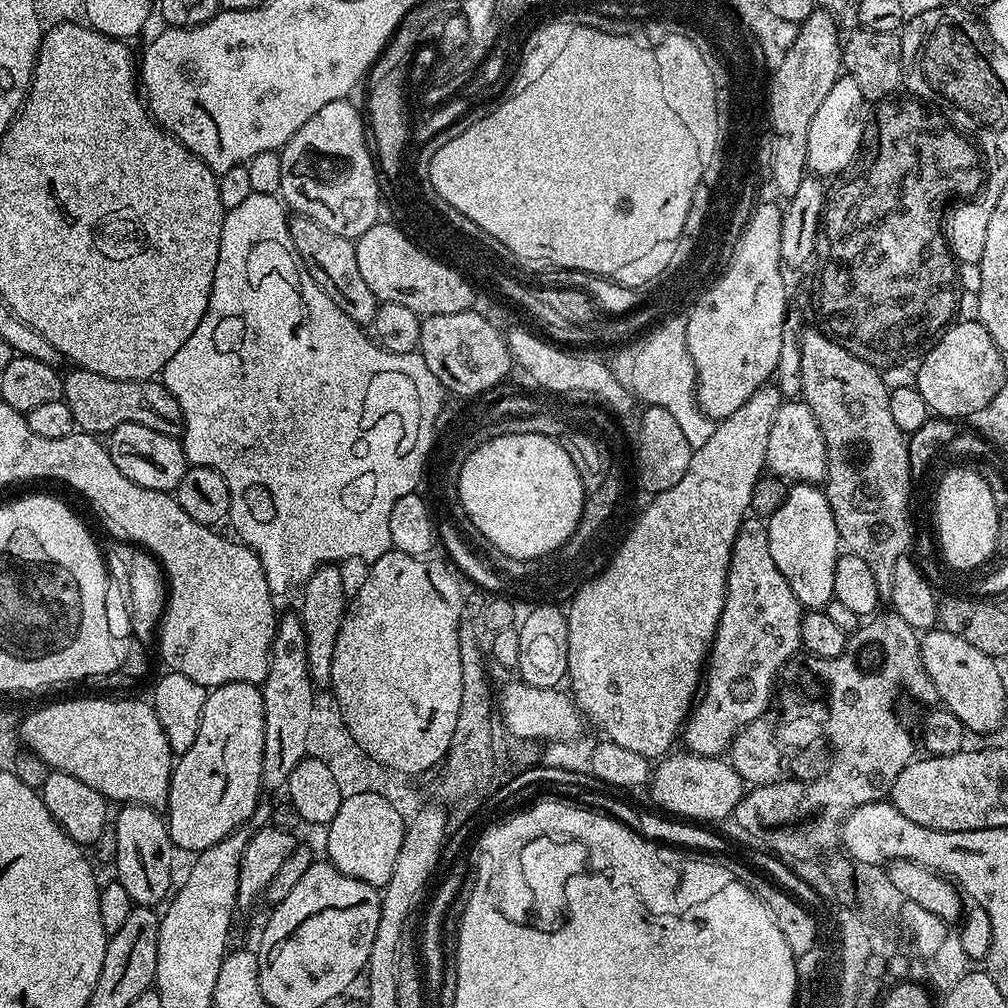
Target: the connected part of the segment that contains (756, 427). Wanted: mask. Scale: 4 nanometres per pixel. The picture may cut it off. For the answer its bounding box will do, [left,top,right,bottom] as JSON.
[566,382,781,758]

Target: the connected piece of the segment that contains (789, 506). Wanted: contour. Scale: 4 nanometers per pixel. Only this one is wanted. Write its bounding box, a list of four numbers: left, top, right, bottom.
[766,482,842,610]

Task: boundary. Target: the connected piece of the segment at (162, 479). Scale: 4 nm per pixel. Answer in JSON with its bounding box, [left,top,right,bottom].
[106,422,190,494]

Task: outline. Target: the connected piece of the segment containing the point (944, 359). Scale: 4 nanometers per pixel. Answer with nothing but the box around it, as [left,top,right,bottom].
[914,319,1006,418]

